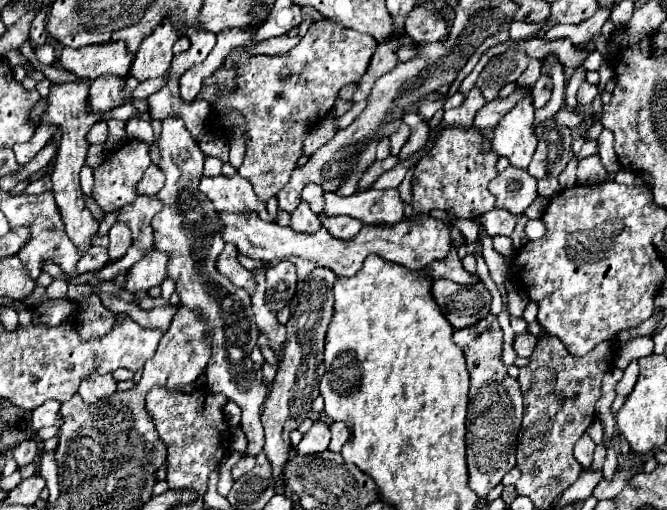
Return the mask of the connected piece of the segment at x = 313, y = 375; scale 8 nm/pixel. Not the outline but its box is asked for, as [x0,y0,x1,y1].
[262,268,336,480]

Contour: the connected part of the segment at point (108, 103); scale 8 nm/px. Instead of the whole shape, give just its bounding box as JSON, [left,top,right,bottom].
[90,76,148,112]

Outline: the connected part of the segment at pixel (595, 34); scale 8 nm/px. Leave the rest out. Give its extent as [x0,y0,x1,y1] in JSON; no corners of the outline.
[544,8,610,58]

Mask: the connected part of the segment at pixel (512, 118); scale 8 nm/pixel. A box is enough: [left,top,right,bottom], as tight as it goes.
[492,96,536,168]

